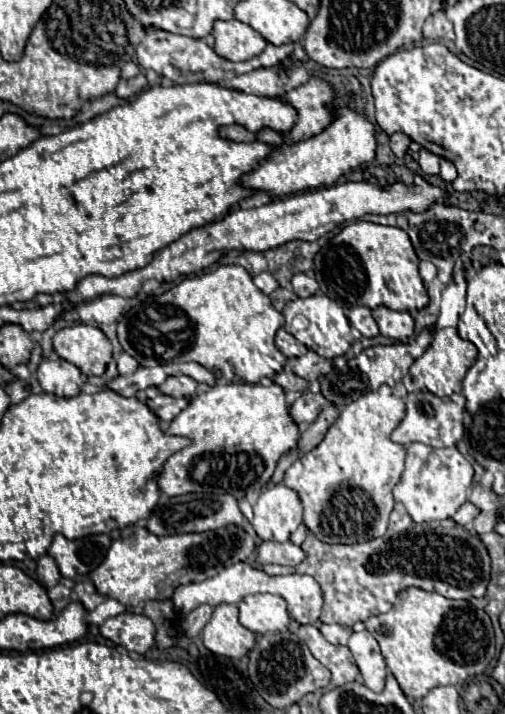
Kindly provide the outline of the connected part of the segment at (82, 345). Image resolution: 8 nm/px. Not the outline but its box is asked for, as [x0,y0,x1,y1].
[54,323,112,375]

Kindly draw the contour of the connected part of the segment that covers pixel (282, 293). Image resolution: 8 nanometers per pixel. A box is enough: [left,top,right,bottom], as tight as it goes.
[270,287,296,311]

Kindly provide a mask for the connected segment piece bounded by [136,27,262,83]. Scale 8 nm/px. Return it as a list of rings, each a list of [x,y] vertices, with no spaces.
[[[146,27],[142,41],[138,45],[138,65],[144,69],[154,69],[158,75],[172,79],[174,83],[216,83],[220,79],[234,77],[238,73],[248,73],[252,69],[262,67],[258,57],[254,57],[250,63],[232,63],[220,57],[212,47],[208,47],[202,39],[192,39],[192,37],[182,37],[174,35],[156,27]]]

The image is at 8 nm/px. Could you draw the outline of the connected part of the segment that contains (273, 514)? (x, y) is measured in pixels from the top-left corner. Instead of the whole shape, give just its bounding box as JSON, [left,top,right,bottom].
[252,483,302,541]

